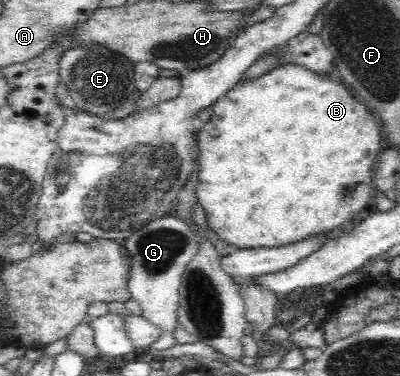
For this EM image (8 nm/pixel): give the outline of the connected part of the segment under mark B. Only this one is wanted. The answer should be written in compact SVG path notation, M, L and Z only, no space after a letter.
M296 64L273 67L259 78L241 81L235 85L213 103L212 111L210 119L200 125L197 133L199 174L195 194L206 214L204 220L206 220L207 230L214 233L224 245L230 245L236 250L289 248L290 245L298 245L302 241L330 235L337 229L346 227L351 223L354 215L364 213L374 202L373 166L382 150L380 147L382 130L378 121L366 110L366 106L358 103L335 75L318 76Z

